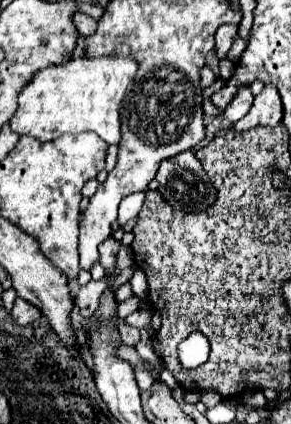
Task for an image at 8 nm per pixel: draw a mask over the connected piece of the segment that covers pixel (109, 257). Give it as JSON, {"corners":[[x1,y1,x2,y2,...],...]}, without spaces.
{"corners":[[113,237,107,239,103,245,99,245,99,253,101,253,101,259,99,263,103,265,105,273,111,273,111,269,115,269,115,263,117,263,117,251,119,251,119,241,115,241]]}

